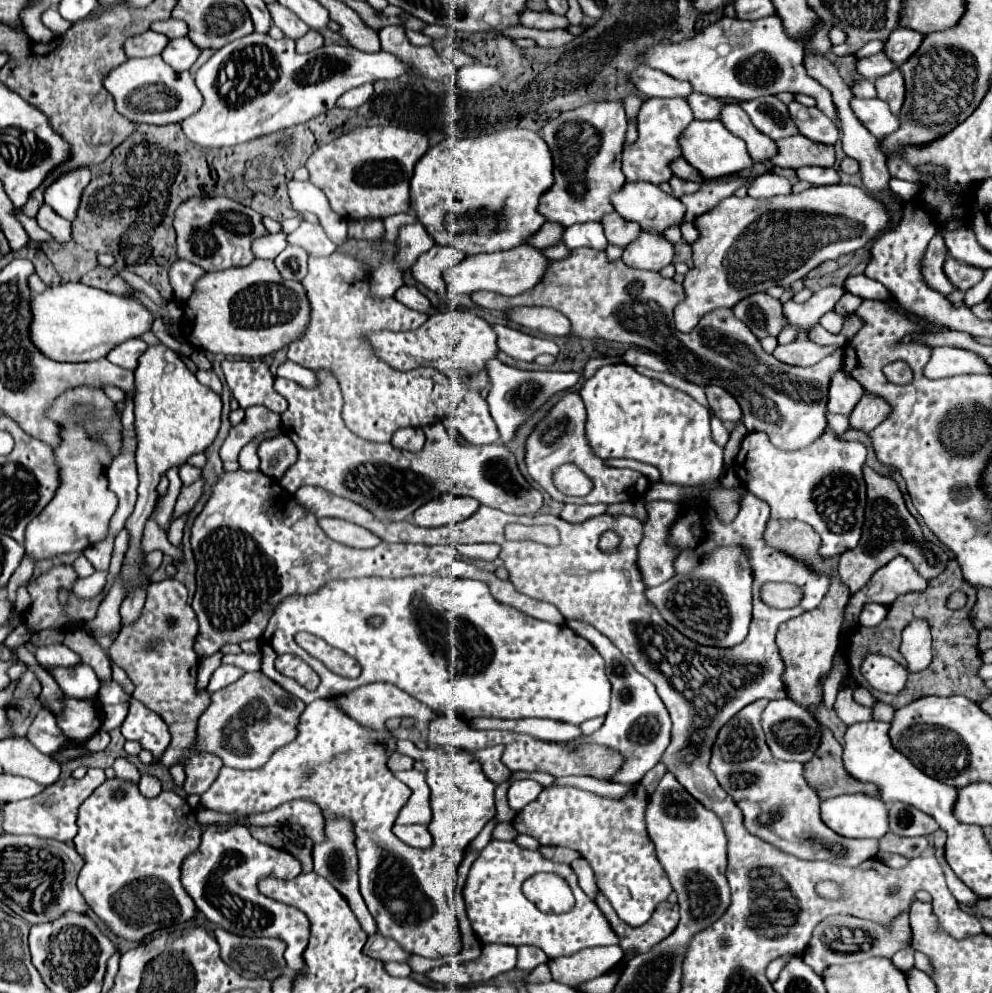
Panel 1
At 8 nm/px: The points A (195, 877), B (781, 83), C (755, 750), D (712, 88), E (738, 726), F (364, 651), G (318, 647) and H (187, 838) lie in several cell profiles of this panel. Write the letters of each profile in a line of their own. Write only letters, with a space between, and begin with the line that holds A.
A
B D
C E
F
G
H

